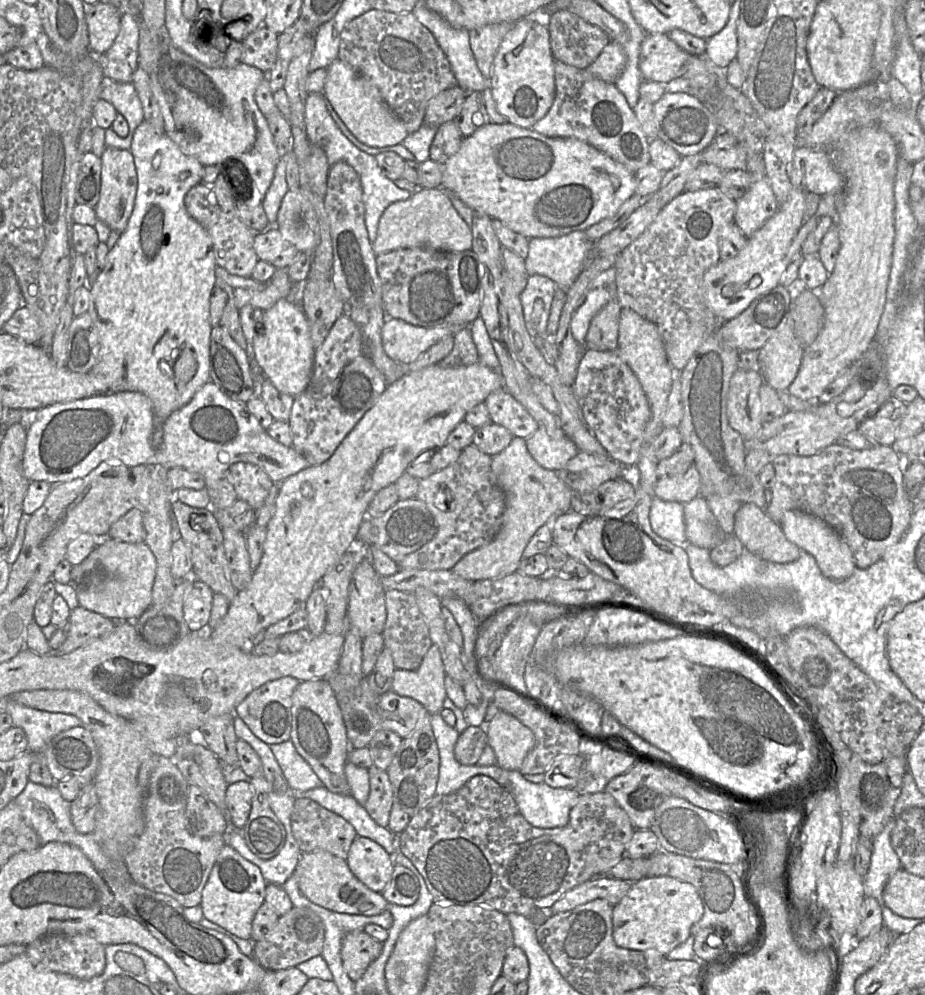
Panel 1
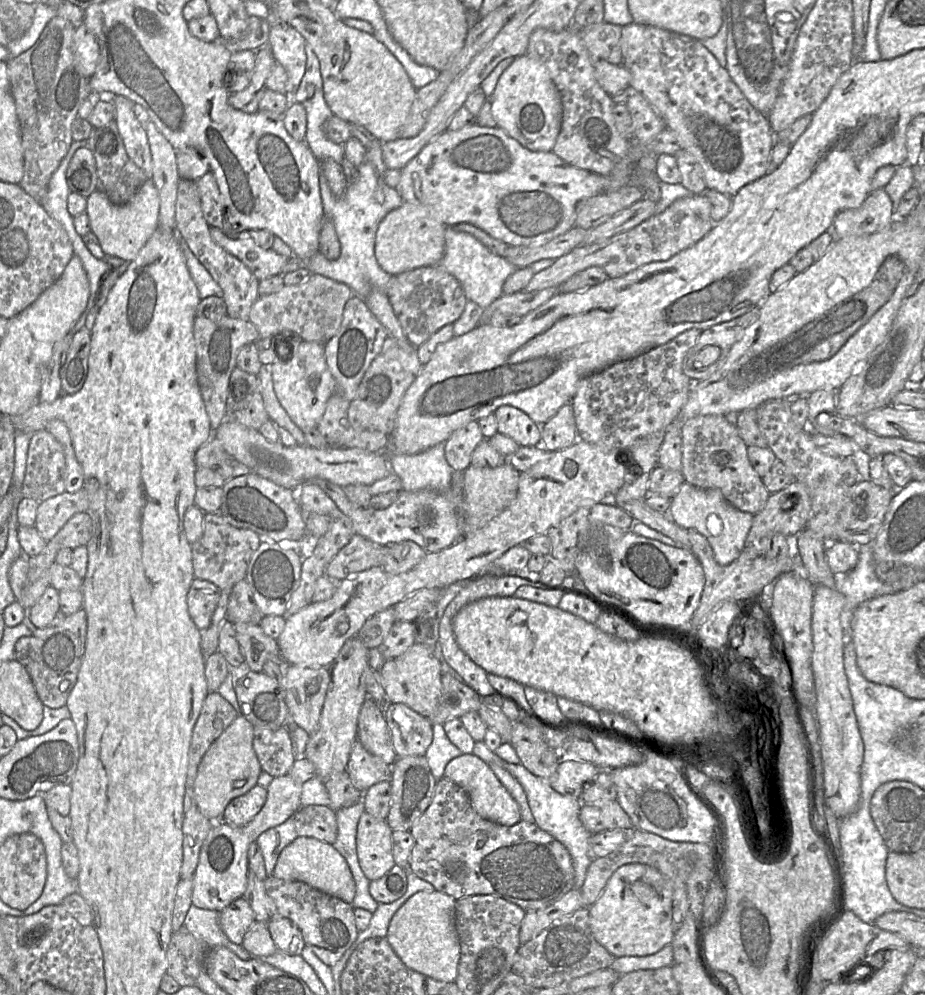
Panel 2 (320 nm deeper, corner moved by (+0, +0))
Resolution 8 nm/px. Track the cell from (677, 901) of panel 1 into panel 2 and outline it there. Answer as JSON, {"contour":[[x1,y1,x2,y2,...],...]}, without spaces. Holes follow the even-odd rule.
{"contour":[[639,863,620,867,611,876,596,902,588,908,595,940,615,958,649,956,672,943,673,890,668,879,655,868]]}

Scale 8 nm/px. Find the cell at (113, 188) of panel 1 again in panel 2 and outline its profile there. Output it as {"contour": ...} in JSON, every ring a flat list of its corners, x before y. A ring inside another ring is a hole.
{"contour":[[148,178,125,205,113,204,106,194,98,189,87,201,86,212,91,231,98,237,106,256,118,256,126,262,133,261,159,227,159,193,152,178]]}

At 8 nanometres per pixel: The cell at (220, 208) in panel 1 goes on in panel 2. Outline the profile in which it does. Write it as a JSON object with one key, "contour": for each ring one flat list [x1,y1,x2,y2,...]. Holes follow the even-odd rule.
{"contour":[[180,179,176,199,176,233,186,241,194,255,211,274,223,291,227,315,231,318,249,320,250,310,260,296,259,280,237,257,219,246,211,237,210,226,206,222,196,182]]}

